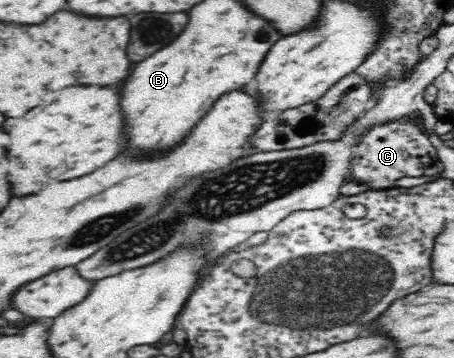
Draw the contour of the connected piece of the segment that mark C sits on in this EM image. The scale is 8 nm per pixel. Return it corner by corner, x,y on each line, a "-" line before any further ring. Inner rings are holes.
406,117
401,121
390,122
390,124
387,125
374,127
363,137
361,144
359,144
357,148
353,148
351,180
360,181
366,184
369,189
386,189
387,187
393,187
393,182
399,180
399,178
405,178
405,176
419,178
419,176
423,176
429,166
436,161
438,161
437,153
433,144
429,141
427,134
422,133
421,130
409,120
409,117

